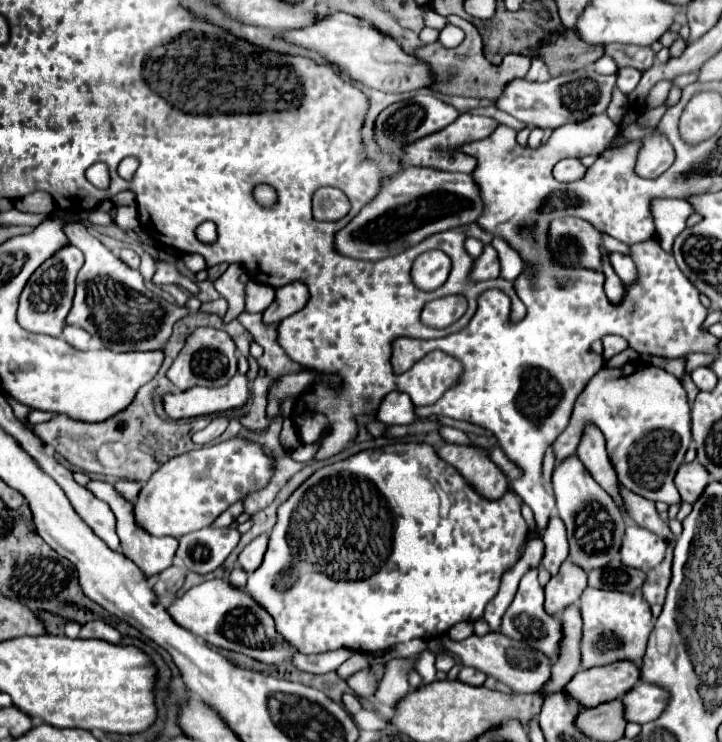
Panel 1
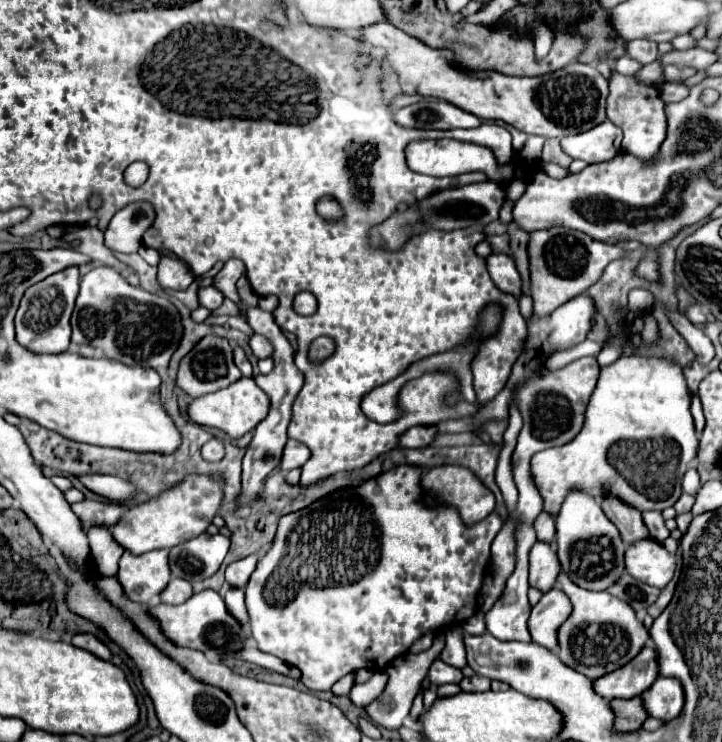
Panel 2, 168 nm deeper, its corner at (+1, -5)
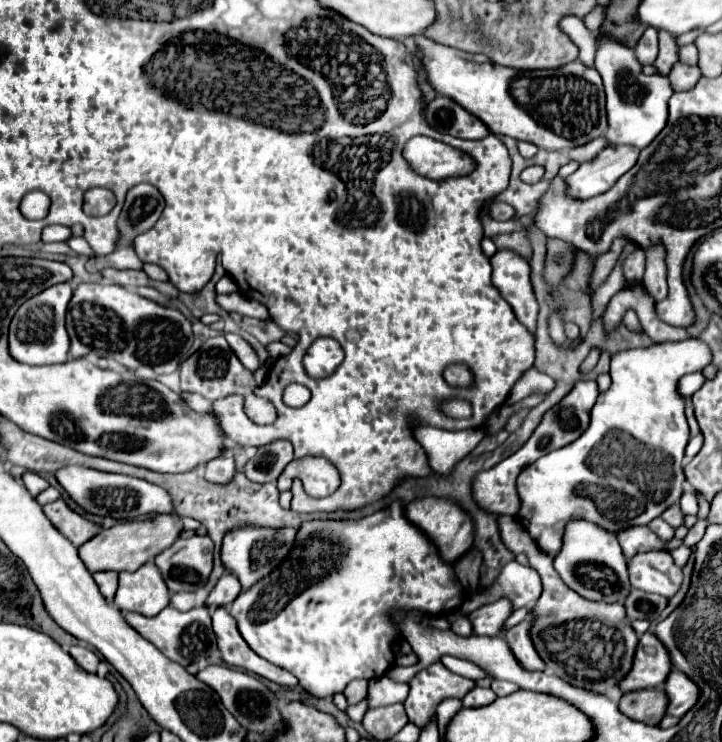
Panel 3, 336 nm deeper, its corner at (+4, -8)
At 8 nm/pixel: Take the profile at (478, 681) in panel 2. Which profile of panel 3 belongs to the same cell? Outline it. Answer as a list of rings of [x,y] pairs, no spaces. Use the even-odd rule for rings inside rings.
[[[474,688],[472,692],[468,692],[468,696],[462,700],[462,706],[464,708],[480,708],[480,706],[486,706],[486,704],[492,704],[498,696],[492,692],[492,690],[486,690],[486,688]]]

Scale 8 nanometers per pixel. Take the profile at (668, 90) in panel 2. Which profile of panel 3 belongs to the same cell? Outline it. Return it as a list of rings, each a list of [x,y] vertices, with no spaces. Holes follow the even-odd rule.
[[[678,62],[678,64],[672,68],[672,72],[668,74],[668,78],[670,78],[674,90],[676,90],[676,92],[682,92],[682,90],[692,88],[692,84],[698,82],[698,78],[700,78],[700,68]]]

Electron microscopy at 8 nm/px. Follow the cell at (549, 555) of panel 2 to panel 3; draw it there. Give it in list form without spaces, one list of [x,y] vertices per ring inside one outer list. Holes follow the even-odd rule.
[[[512,560],[502,568],[500,576],[496,578],[496,582],[490,588],[484,588],[484,590],[468,596],[462,608],[466,612],[470,612],[480,606],[492,604],[492,602],[500,600],[502,596],[512,602],[512,610],[530,608],[540,598],[540,592],[542,592],[542,584],[540,584],[540,576],[534,572],[534,568],[522,566],[516,560]]]

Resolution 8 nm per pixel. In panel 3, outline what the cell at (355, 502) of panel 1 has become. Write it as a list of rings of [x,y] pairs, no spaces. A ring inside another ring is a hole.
[[[394,502],[390,508],[362,520],[304,522],[290,558],[256,586],[242,592],[232,602],[230,616],[236,620],[240,636],[260,658],[292,672],[306,692],[326,698],[342,692],[352,680],[380,678],[394,664],[392,644],[400,634],[390,622],[390,612],[422,610],[438,616],[454,612],[462,602],[464,590],[454,576],[454,568],[436,556],[436,548],[404,520],[400,502]]]

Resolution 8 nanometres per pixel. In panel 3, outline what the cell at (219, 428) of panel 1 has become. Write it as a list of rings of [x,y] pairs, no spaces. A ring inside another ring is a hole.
[[[230,454],[220,456],[220,460],[212,460],[212,464],[206,464],[204,468],[204,478],[212,484],[228,484],[232,482],[234,474],[236,474],[236,466]]]

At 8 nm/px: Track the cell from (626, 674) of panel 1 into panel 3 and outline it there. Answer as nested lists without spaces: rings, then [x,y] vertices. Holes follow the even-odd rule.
[[[652,630],[644,632],[636,656],[634,656],[634,666],[630,674],[620,682],[620,688],[626,692],[630,690],[644,690],[644,688],[654,688],[662,686],[668,672],[672,670],[672,662],[668,656],[666,646],[654,636]]]

